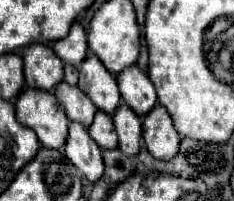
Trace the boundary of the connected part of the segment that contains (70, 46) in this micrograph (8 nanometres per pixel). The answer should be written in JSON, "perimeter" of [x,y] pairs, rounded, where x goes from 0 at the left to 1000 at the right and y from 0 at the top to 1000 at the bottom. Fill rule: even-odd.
{"perimeter":[[[316,109],[291,179],[231,209],[231,259],[239,279],[282,308],[282,318],[308,318],[308,328],[342,328],[342,308],[368,289],[376,269],[376,219],[368,219],[368,159],[359,139]]]}

